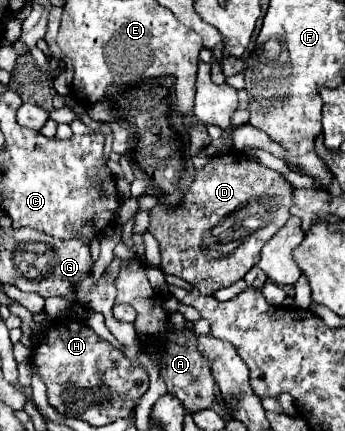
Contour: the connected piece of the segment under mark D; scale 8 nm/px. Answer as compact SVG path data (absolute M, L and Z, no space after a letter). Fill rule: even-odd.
M238 150L214 156L202 170L196 172L194 182L184 192L184 198L176 208L168 210L164 206L154 206L150 210L148 230L160 244L162 272L184 278L206 296L212 296L216 290L242 280L246 272L258 264L262 246L278 232L278 228L282 228L284 220L288 218L290 190L292 186L278 172L248 160Z

